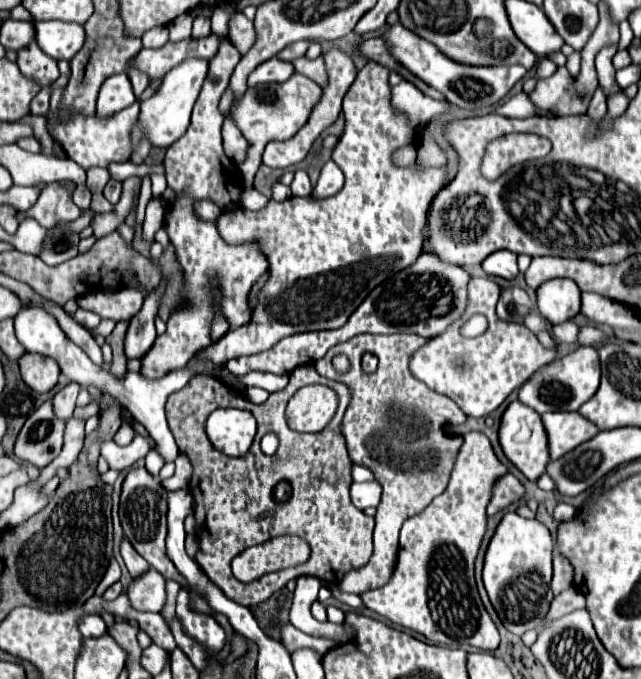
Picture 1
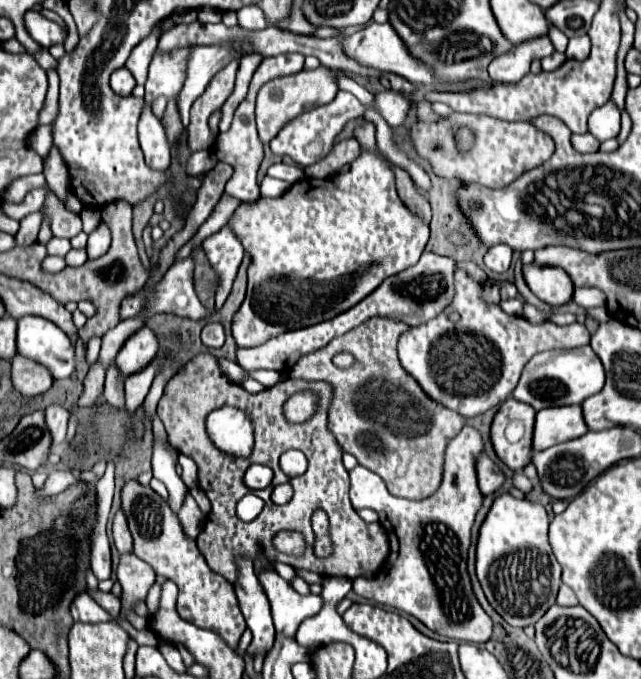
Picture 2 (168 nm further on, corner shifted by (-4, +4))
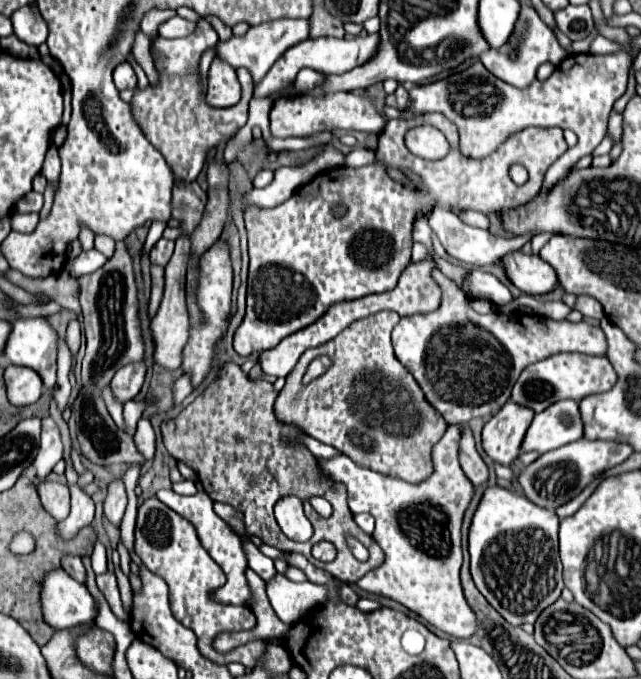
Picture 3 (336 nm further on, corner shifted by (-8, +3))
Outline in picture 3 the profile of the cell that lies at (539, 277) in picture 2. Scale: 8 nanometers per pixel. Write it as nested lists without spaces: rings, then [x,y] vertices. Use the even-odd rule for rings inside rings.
[[[511,252],[501,262],[505,264],[505,272],[509,280],[521,292],[537,296],[537,294],[549,294],[559,286],[559,278],[555,270],[539,256]]]

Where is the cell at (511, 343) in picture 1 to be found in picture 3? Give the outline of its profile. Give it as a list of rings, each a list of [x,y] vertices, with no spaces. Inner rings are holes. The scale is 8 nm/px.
[[[433,270],[435,282],[443,290],[443,302],[435,312],[413,314],[399,320],[393,330],[393,348],[399,362],[413,374],[429,404],[449,422],[465,424],[473,418],[495,414],[509,398],[519,374],[531,362],[539,362],[559,352],[605,354],[605,334],[587,322],[557,322],[539,314],[481,316],[467,308],[463,290],[441,270]]]

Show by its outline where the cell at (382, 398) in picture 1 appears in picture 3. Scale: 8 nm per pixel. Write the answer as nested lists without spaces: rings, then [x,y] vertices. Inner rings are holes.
[[[377,312],[353,322],[333,342],[307,350],[287,376],[275,402],[275,414],[281,422],[299,426],[307,436],[335,446],[363,468],[417,484],[433,472],[431,450],[445,434],[447,422],[427,402],[407,368],[395,358],[391,332],[399,320],[397,312]],[[317,354],[329,356],[333,364],[317,380],[303,384],[303,374]]]

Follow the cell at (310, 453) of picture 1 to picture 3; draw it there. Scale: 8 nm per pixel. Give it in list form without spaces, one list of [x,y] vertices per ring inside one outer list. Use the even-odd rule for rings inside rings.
[[[227,362],[221,366],[217,378],[199,394],[187,408],[183,408],[175,418],[165,420],[161,424],[161,434],[167,452],[175,460],[183,460],[193,470],[203,484],[203,490],[209,494],[211,500],[223,502],[233,506],[237,512],[243,514],[245,536],[259,536],[265,544],[279,548],[281,552],[299,552],[303,554],[313,566],[325,568],[337,580],[353,584],[369,570],[375,570],[377,564],[385,562],[385,554],[373,536],[363,532],[347,506],[345,486],[339,482],[329,482],[321,468],[317,466],[317,458],[297,440],[303,436],[303,430],[277,420],[275,416],[275,400],[279,392],[267,380],[251,380],[247,378],[235,362]],[[297,496],[303,500],[305,516],[313,524],[313,536],[307,542],[293,542],[289,540],[273,514],[273,506],[279,498]],[[311,496],[323,496],[331,502],[333,514],[331,518],[321,518],[309,504]],[[347,536],[357,538],[367,550],[369,560],[359,562],[349,546]],[[319,540],[329,540],[337,548],[337,558],[329,564],[319,562],[311,556],[311,546]]]

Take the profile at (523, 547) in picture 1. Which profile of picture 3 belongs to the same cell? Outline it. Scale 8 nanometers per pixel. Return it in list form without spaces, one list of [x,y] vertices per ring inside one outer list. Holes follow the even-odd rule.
[[[493,486],[487,488],[481,498],[481,504],[473,516],[469,530],[471,576],[479,592],[511,626],[521,626],[525,622],[535,624],[541,610],[549,608],[561,596],[563,578],[561,578],[561,560],[557,550],[557,528],[559,528],[559,518],[553,510],[533,504],[525,496],[513,490]]]

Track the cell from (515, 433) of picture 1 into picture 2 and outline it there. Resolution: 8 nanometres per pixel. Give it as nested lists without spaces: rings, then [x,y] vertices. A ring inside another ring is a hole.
[[[509,397],[493,417],[491,443],[497,457],[513,471],[521,471],[531,461],[535,409]]]

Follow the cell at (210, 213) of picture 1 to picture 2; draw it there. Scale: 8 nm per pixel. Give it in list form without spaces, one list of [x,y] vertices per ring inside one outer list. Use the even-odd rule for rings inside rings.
[[[143,103],[143,111],[141,111],[141,119],[139,119],[139,141],[141,141],[141,149],[145,153],[145,161],[153,169],[163,169],[171,163],[163,125],[153,115],[153,111],[147,103]]]

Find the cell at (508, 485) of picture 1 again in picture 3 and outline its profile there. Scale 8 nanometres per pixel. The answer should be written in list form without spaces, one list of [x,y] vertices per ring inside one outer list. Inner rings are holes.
[[[465,424],[463,426],[463,436],[461,436],[461,450],[459,450],[459,460],[461,460],[461,468],[465,470],[467,478],[475,484],[475,486],[481,486],[487,482],[489,478],[489,468],[487,464],[483,462],[483,458],[479,456],[477,448],[475,448],[475,442],[473,442],[473,434],[471,434],[471,428]]]

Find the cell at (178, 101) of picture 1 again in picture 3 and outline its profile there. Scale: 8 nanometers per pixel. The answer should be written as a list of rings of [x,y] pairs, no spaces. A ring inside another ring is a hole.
[[[281,18],[277,22],[265,22],[259,26],[251,26],[247,34],[243,36],[231,36],[225,42],[217,42],[215,56],[223,62],[227,62],[233,68],[247,68],[253,74],[255,84],[267,74],[267,70],[275,64],[283,52],[299,42],[303,42],[309,36],[309,20],[291,20],[291,18]]]

